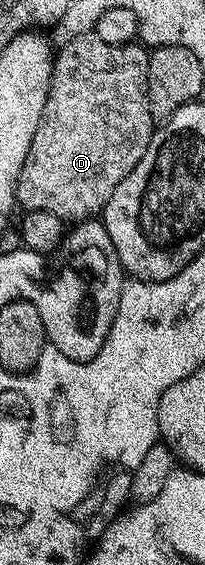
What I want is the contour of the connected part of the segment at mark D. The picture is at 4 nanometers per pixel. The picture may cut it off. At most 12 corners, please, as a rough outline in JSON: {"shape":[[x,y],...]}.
{"shape":[[148,50],[54,54],[24,210],[102,214],[157,125]]}

